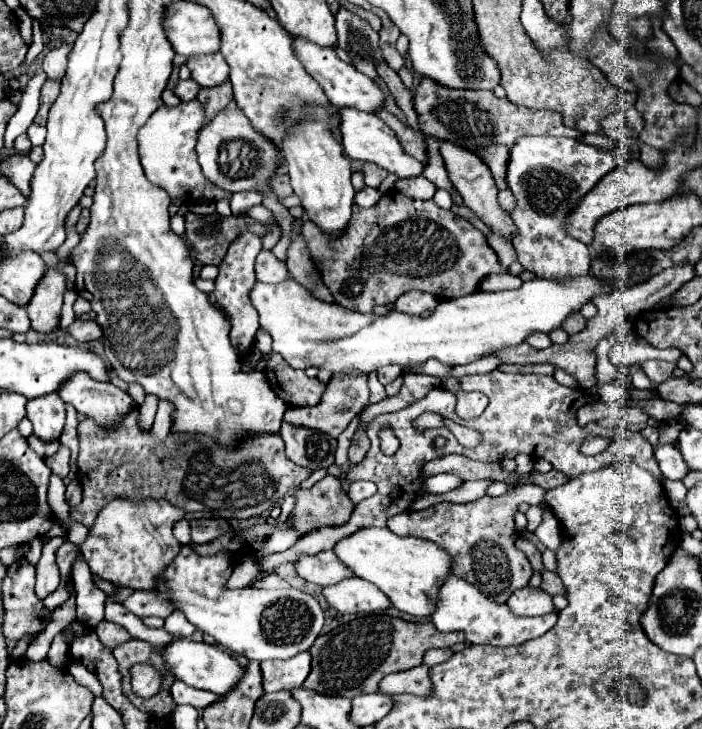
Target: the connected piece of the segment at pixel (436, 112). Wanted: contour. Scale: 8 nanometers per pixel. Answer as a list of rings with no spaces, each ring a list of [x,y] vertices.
[[[425,78],[419,82],[415,90],[413,106],[419,116],[419,128],[425,136],[453,142],[479,156],[491,170],[499,190],[509,188],[505,168],[509,162],[509,152],[521,136],[581,136],[577,128],[573,130],[565,126],[561,114],[555,110],[531,110],[525,106],[517,106],[507,98],[497,98],[489,90],[447,90],[431,84],[431,80]]]

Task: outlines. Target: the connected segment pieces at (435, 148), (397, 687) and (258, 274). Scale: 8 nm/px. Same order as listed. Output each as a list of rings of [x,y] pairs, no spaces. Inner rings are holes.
[[[427,138],[427,152],[429,152],[429,164],[425,166],[425,172],[423,176],[427,180],[431,180],[435,186],[443,188],[443,190],[451,190],[453,184],[447,176],[447,170],[445,170],[445,164],[443,164],[443,158],[439,154],[439,144],[435,140],[429,140]]]
[[[421,664],[409,672],[395,672],[393,676],[385,676],[379,684],[379,692],[385,692],[389,696],[395,694],[415,694],[415,696],[431,696],[433,684],[429,676],[429,666]]]
[[[261,250],[261,254],[255,260],[255,278],[257,282],[279,284],[285,278],[289,278],[289,272],[285,262],[279,262],[269,250]]]

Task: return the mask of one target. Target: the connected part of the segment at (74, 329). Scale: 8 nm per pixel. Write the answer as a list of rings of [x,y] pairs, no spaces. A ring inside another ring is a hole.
[[[75,318],[73,324],[65,330],[67,334],[71,334],[77,342],[91,342],[91,340],[99,340],[101,338],[101,328],[95,324],[95,320],[79,320]]]

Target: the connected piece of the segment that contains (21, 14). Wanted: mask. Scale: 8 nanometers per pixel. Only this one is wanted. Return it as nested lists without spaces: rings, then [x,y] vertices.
[[[21,6],[15,10],[15,16],[19,20],[19,30],[21,30],[25,44],[31,44],[33,42],[33,20],[27,16],[27,12]]]

